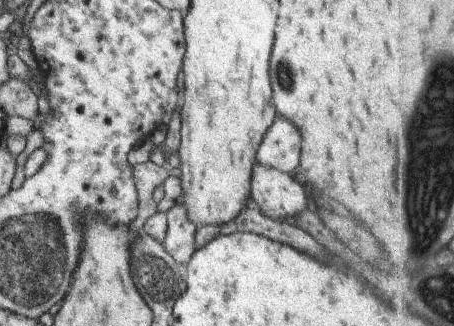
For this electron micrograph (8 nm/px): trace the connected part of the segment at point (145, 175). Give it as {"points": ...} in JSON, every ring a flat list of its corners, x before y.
{"points":[[152,159,132,167,132,178,138,193,137,218,130,224,131,232,144,233,145,222,155,215,157,204,153,200,153,191,160,182,164,182,171,172,165,167,155,163]]}

